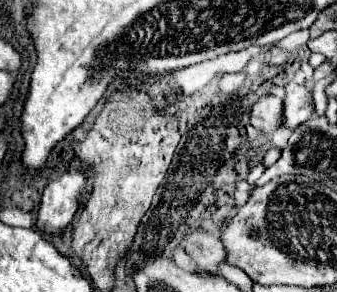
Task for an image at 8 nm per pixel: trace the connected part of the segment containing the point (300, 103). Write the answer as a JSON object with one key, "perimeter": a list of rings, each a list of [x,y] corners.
{"perimeter":[[[287,84],[285,86],[285,126],[295,128],[299,122],[307,122],[313,114],[313,96],[305,84]]]}

